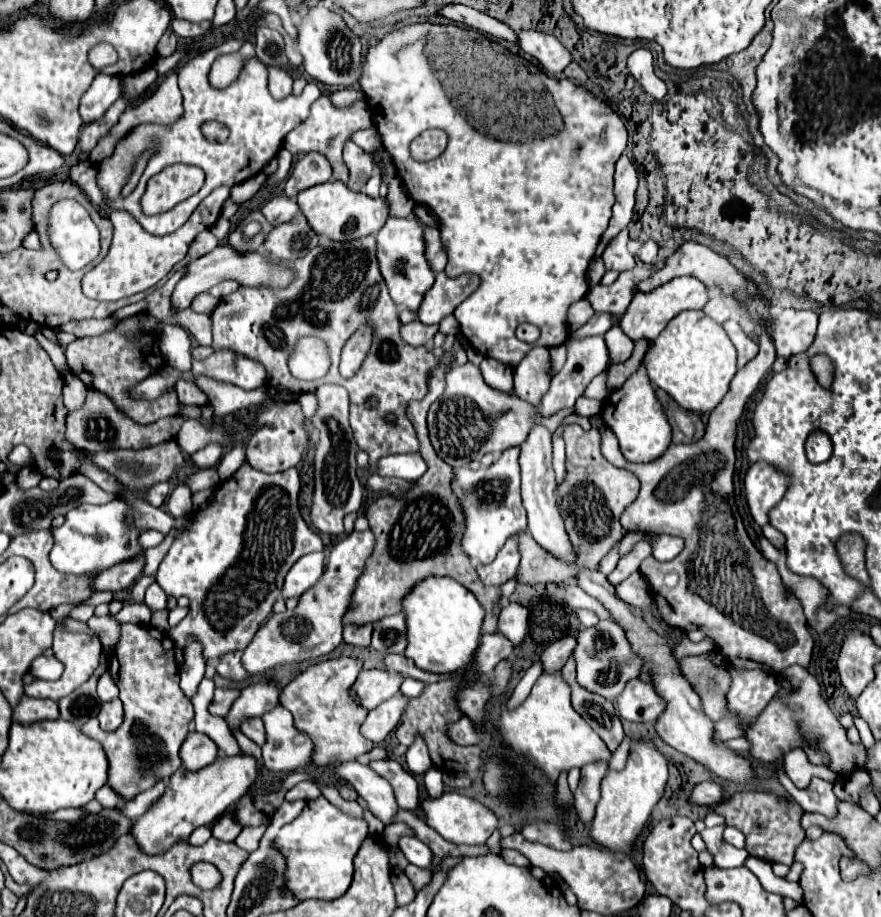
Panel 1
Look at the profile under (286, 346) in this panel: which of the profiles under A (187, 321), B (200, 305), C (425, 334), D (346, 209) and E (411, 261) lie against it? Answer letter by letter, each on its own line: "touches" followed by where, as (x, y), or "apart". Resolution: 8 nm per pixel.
A: touches (211, 330)
B: touches (215, 307)
C: touches (408, 343)
D: touches (347, 240)
E: touches (382, 274)

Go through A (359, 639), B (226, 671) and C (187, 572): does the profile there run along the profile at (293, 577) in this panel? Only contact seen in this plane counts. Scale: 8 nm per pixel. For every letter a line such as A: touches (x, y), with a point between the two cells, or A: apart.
A: apart
B: apart
C: touches (294, 563)

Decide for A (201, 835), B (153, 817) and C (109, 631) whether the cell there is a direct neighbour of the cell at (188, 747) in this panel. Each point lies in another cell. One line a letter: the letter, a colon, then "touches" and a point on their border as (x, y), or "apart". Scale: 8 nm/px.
A: apart
B: touches (202, 768)
C: apart

